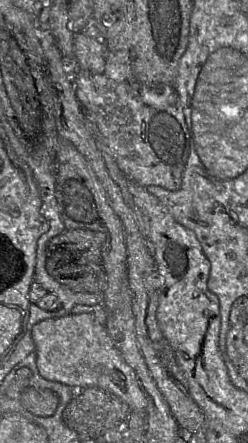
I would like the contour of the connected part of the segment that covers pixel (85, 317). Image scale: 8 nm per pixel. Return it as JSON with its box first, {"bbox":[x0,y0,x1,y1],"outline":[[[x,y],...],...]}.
{"bbox":[32,314,148,413],"outline":[[[68,314],[62,317],[44,319],[33,326],[32,338],[37,354],[37,368],[44,378],[61,382],[74,389],[100,388],[122,399],[129,405],[132,412],[146,413],[148,400],[135,371],[116,348],[105,325],[98,323],[92,314]]]}

